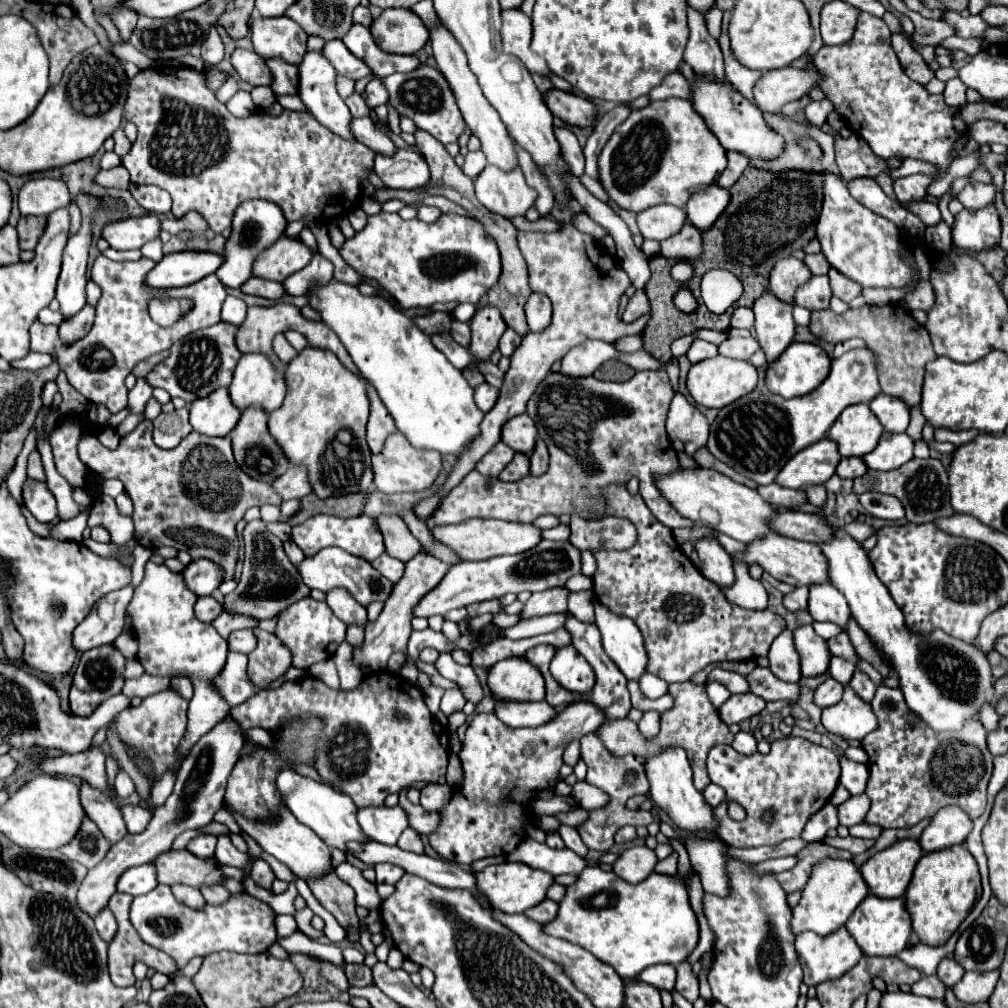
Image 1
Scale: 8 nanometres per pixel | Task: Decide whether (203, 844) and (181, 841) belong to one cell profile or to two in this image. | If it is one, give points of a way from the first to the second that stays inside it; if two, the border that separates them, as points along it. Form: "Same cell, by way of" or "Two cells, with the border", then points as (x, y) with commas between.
Two cells, with the border (187, 849), (188, 843), (190, 843), (190, 841), (194, 839), (194, 837), (198, 837), (198, 835), (205, 834)

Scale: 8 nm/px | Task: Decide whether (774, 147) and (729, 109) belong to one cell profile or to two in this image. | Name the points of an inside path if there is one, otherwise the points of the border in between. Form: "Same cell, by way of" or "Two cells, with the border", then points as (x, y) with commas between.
Same cell, by way of (745, 132)

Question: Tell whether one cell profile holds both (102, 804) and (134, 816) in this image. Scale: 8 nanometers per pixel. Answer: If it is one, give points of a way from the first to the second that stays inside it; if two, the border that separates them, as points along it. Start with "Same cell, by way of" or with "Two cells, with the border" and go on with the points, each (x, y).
Two cells, with the border (121, 808), (122, 817), (124, 818), (128, 833)

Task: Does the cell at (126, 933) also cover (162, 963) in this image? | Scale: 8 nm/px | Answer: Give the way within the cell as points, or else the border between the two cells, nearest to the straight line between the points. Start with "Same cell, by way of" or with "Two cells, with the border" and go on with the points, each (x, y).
Same cell, by way of (146, 948)

